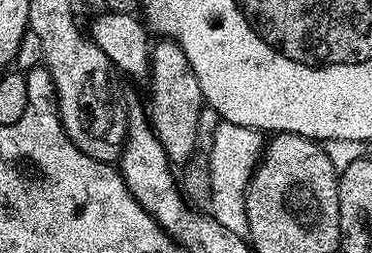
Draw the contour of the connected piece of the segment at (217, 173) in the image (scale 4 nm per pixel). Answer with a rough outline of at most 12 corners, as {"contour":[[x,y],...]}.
{"contour":[[218,121],[209,154],[210,214],[248,237],[245,192],[264,135]]}

